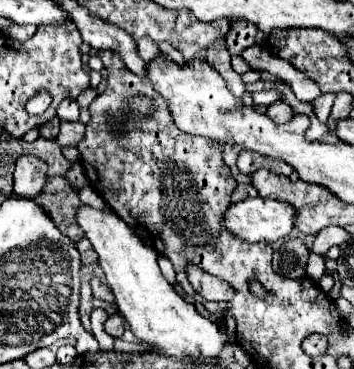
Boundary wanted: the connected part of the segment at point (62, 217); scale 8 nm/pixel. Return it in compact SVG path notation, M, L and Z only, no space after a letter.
M64 176L48 178L42 192L34 198L42 208L46 208L54 220L54 224L72 238L72 242L80 242L84 238L84 230L76 222L76 212L82 206L78 198L78 188L74 188Z

